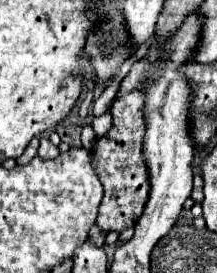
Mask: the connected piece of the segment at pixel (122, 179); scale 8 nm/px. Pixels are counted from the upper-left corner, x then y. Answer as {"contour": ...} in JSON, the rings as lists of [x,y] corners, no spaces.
{"contour":[[[133,91],[123,95],[113,103],[111,109],[113,115],[113,127],[103,137],[97,137],[91,149],[93,155],[93,169],[99,175],[105,197],[99,207],[97,225],[101,231],[121,233],[123,229],[129,229],[135,225],[139,215],[143,213],[143,205],[147,201],[147,167],[141,157],[141,143],[143,143],[143,93]]]}

